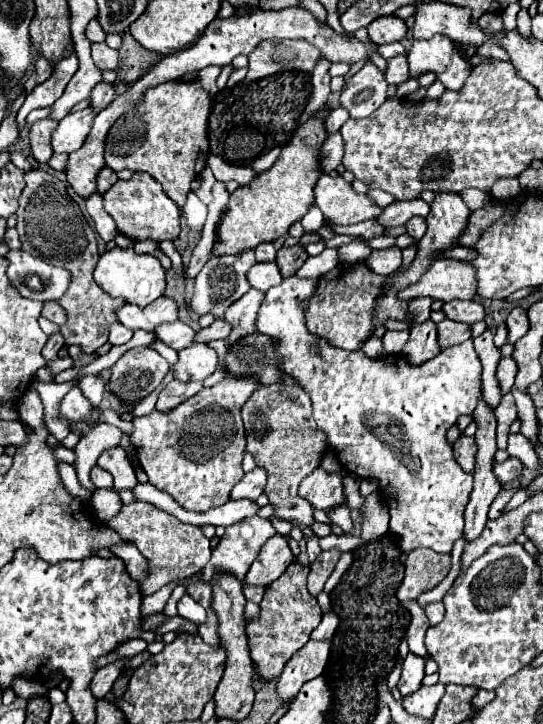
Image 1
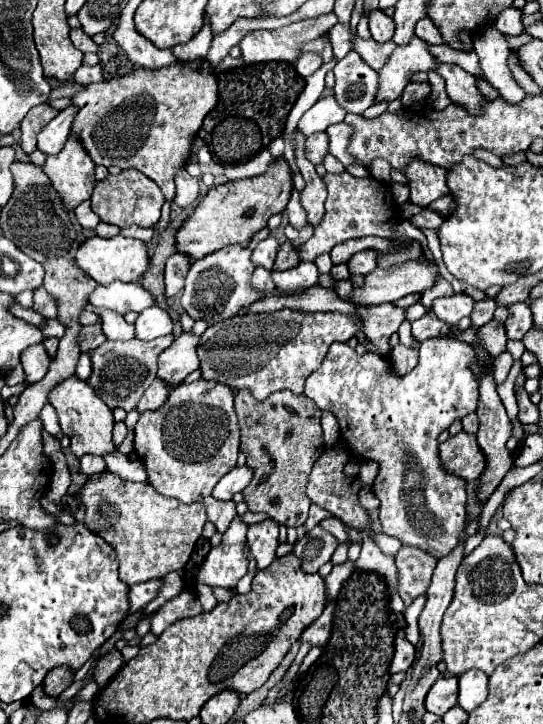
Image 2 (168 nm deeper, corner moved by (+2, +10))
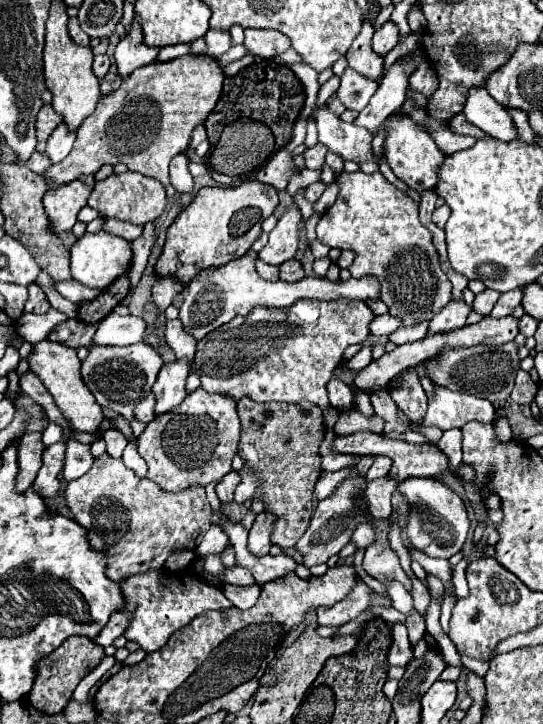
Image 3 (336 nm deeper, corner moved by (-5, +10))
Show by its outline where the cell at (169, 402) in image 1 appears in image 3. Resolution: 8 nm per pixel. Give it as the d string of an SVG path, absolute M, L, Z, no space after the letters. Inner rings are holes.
M147 394L137 406L135 406L135 418L141 420L141 422L151 422L155 416L155 396L153 394Z

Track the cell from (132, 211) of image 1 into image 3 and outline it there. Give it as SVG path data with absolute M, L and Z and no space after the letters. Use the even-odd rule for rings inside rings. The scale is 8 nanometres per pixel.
M125 172L125 174L111 174L107 180L97 182L87 204L95 208L103 218L115 218L121 222L143 226L147 222L155 222L165 212L167 194L165 186L159 180L147 178L139 172Z

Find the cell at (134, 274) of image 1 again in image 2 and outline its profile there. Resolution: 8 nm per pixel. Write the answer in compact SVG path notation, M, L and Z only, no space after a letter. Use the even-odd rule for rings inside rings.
M122 234L104 240L98 236L86 238L80 244L80 250L76 252L76 266L82 268L92 280L96 280L102 286L108 286L116 280L120 282L138 282L138 278L148 270L148 250L146 244L142 240L134 240L134 238L126 238Z

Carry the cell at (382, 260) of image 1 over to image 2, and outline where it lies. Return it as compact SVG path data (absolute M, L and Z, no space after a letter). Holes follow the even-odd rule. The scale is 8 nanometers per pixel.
M364 250L364 252L358 252L354 254L348 262L348 270L350 274L368 274L376 268L376 250Z

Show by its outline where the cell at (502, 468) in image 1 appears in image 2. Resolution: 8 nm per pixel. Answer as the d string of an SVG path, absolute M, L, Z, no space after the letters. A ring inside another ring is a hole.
M460 432L448 438L438 446L438 456L446 472L456 474L464 480L478 480L484 470L484 454L476 444L474 434Z

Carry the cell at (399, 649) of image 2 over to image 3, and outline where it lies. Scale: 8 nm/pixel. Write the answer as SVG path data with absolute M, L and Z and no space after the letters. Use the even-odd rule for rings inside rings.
M395 624L391 628L391 632L393 632L393 644L391 644L387 660L391 666L403 666L405 668L413 660L413 646L409 642L407 628L405 628L405 624Z

